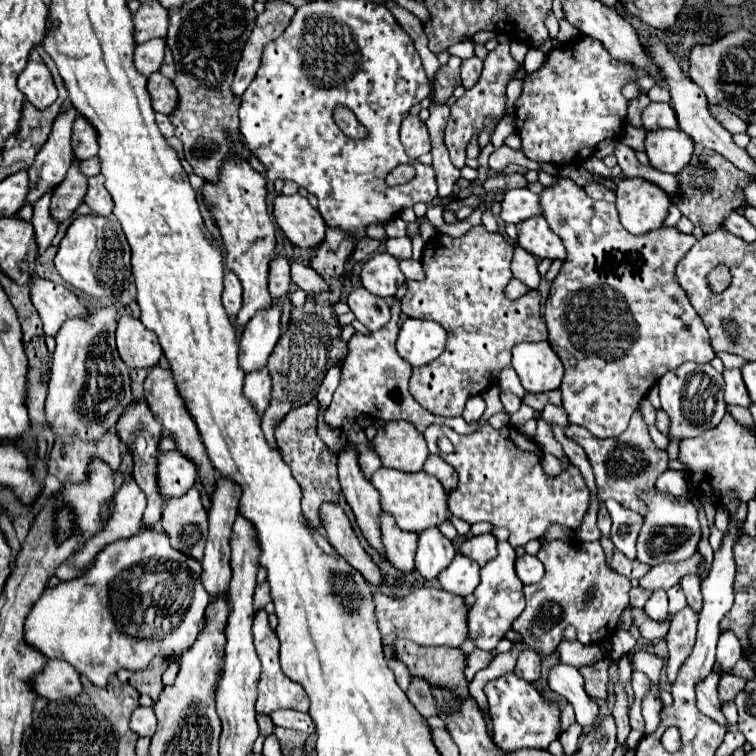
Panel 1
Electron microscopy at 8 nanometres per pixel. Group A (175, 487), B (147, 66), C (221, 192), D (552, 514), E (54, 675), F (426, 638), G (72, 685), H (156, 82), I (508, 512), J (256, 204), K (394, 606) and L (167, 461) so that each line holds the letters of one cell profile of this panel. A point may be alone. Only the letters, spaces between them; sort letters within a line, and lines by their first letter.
A L
B
C J
D I
E G
F K
H

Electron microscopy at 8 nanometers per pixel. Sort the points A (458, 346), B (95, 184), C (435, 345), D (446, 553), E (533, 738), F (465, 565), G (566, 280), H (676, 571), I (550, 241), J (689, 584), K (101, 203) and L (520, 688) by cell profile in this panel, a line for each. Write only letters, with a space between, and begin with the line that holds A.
A
B K
C
D
E L
F
G
H
I
J

